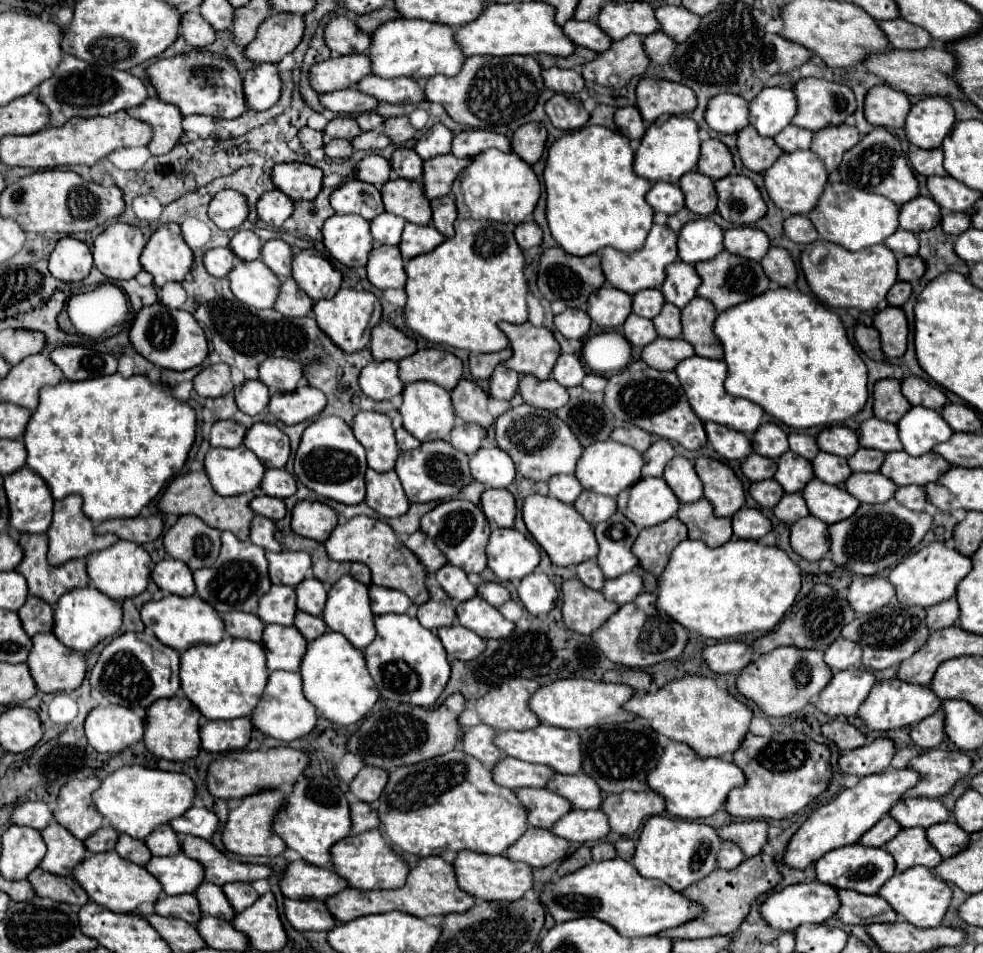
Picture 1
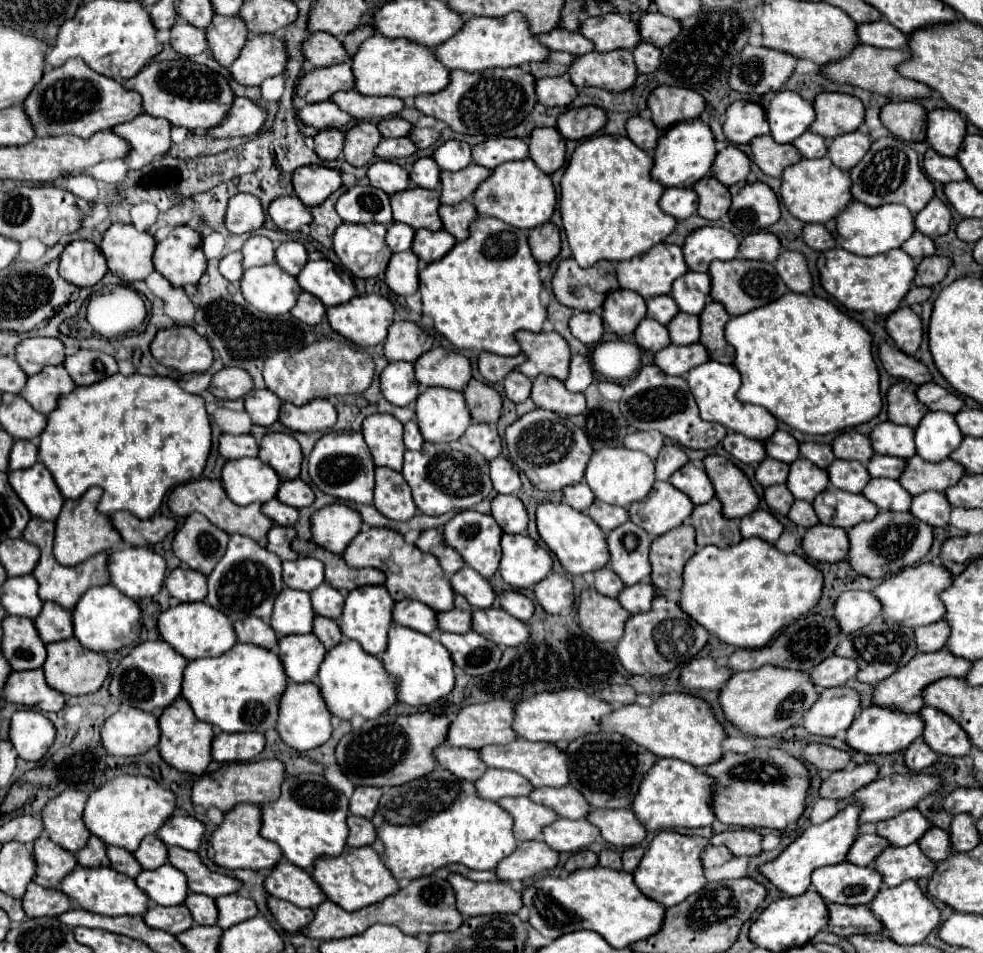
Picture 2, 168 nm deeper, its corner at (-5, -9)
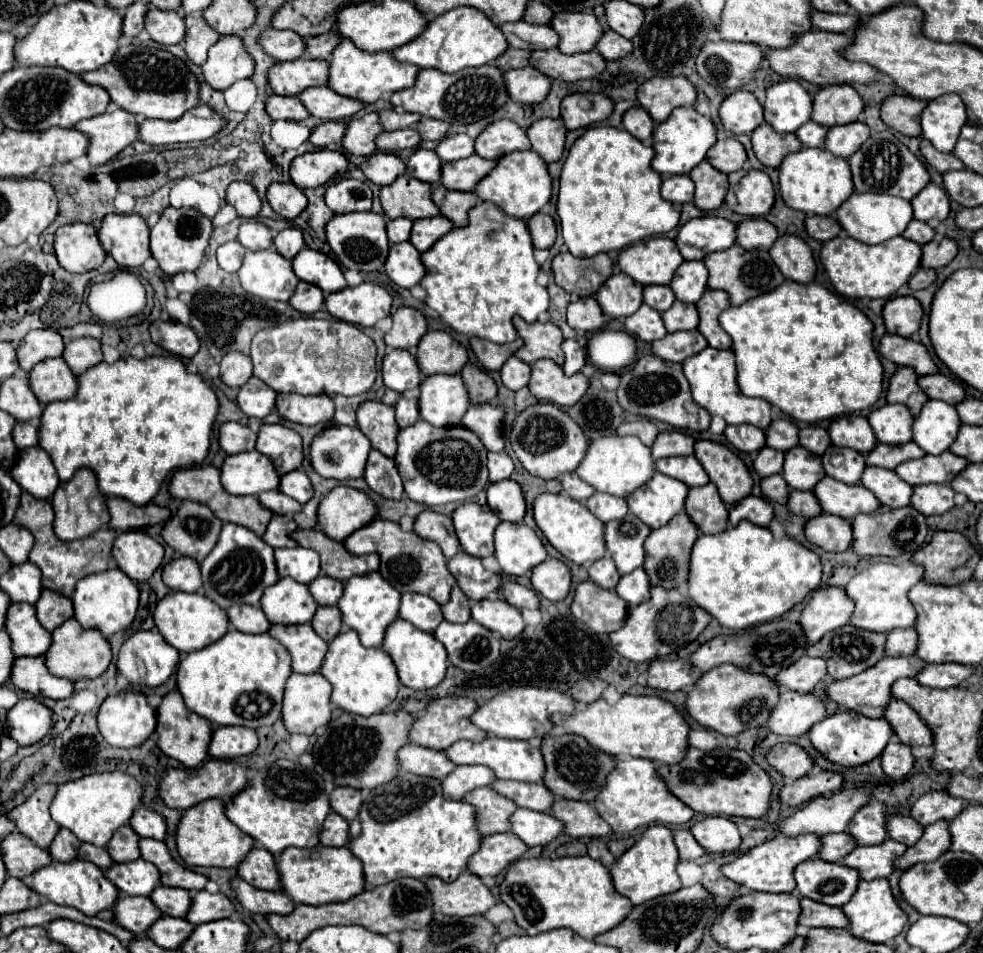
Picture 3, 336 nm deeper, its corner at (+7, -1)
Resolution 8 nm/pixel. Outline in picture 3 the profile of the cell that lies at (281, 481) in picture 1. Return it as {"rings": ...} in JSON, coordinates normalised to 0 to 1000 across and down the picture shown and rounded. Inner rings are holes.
{"rings":[[[298,493],[298,495],[290,497],[290,499],[286,499],[284,514],[288,518],[300,523],[304,529],[310,529],[318,520],[318,510],[316,510],[312,497],[306,495],[306,493]]]}

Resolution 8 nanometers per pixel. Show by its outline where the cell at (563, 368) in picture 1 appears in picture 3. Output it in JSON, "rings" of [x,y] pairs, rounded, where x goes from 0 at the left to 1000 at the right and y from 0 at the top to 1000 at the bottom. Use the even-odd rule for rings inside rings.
{"rings":[[[575,357],[573,359],[573,369],[575,369],[573,390],[577,395],[583,395],[597,380],[597,369],[595,369],[595,365],[587,357]]]}

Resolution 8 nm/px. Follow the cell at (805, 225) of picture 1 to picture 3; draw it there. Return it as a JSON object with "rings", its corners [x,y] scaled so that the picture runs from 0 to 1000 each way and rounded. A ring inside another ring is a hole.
{"rings":[[[845,225],[843,227],[821,227],[819,243],[833,254],[841,254],[856,246],[856,237],[851,235],[849,227],[845,227]]]}

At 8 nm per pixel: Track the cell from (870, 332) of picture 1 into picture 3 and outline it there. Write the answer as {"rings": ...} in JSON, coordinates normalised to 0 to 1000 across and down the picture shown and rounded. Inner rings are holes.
{"rings":[[[900,350],[894,361],[894,371],[898,376],[910,380],[913,384],[927,384],[933,390],[933,395],[953,390],[953,384],[947,378],[947,374],[943,371],[941,363],[937,363],[935,359],[929,359],[925,355],[919,355],[919,353]]]}

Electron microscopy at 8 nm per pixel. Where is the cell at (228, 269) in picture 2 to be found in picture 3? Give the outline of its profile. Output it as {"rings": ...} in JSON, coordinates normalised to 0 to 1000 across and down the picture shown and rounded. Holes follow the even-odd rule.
{"rings":[[[229,254],[221,260],[221,275],[229,285],[241,285],[241,281],[245,281],[247,267],[249,267],[249,260],[245,260],[245,256]]]}

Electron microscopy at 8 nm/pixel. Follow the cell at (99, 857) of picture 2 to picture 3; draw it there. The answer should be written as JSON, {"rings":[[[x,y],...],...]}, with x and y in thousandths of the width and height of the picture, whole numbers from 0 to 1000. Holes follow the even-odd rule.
{"rings":[[[62,869],[60,875],[56,877],[56,881],[50,888],[50,896],[54,898],[54,902],[60,905],[72,905],[78,900],[78,892],[80,892],[80,881],[78,877],[74,877],[74,873],[70,873],[68,869]]]}

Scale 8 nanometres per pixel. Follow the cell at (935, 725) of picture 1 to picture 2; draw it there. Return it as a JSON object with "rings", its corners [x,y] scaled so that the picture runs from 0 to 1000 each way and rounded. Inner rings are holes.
{"rings":[[[933,774],[923,787],[921,787],[921,804],[927,810],[937,810],[939,806],[947,804],[953,797],[953,791],[937,776]]]}

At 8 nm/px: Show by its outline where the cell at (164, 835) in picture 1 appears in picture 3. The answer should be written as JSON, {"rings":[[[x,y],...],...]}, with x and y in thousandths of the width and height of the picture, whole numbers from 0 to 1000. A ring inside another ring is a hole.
{"rings":[[[123,867],[117,875],[115,881],[109,886],[109,892],[117,905],[133,905],[141,902],[141,875],[133,867]]]}

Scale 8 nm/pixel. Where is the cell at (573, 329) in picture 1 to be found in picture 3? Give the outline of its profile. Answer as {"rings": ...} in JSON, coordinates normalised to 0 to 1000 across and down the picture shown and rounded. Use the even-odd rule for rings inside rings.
{"rings":[[[599,311],[599,313],[587,313],[579,319],[577,338],[583,346],[603,348],[603,346],[613,344],[615,332],[611,323],[607,323],[607,317],[603,315],[603,311]]]}

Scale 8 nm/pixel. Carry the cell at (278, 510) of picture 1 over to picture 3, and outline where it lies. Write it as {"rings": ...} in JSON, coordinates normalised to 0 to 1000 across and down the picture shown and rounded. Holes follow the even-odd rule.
{"rings":[[[274,514],[274,516],[266,516],[263,518],[263,527],[274,533],[278,539],[290,539],[290,541],[298,541],[300,537],[306,535],[306,529],[290,518],[286,518],[284,514]]]}

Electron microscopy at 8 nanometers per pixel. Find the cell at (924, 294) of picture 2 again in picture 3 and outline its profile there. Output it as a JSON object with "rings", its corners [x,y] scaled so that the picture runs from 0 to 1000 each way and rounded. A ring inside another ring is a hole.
{"rings":[[[937,281],[935,285],[931,285],[931,288],[925,292],[923,300],[925,300],[927,304],[937,304],[937,302],[943,302],[949,294],[951,294],[951,283],[941,283],[941,281]]]}

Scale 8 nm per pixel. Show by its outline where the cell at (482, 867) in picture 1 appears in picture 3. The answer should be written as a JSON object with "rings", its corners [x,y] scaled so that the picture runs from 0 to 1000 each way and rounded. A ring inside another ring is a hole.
{"rings":[[[471,915],[463,925],[438,919],[432,928],[440,938],[440,955],[453,961],[493,959],[506,949],[499,934],[479,915]]]}

